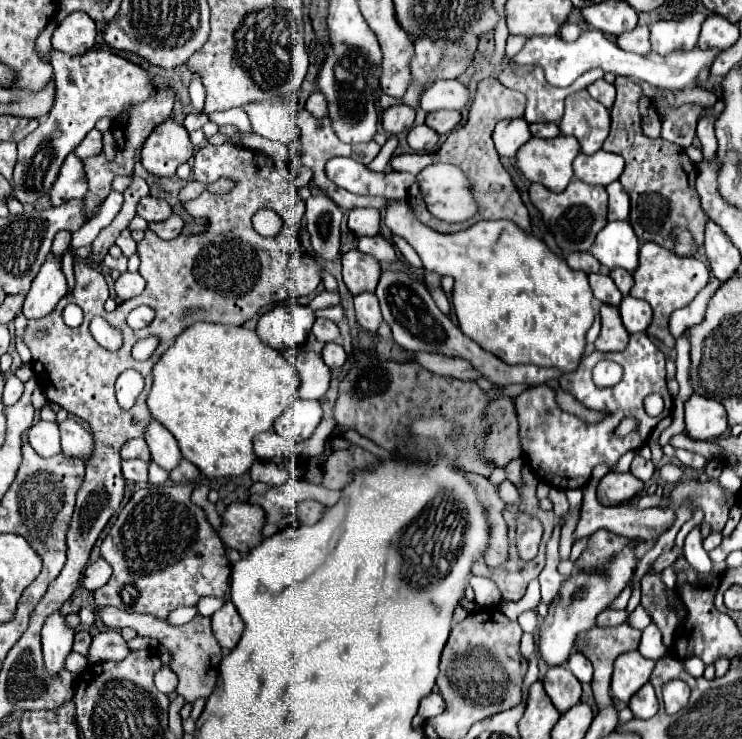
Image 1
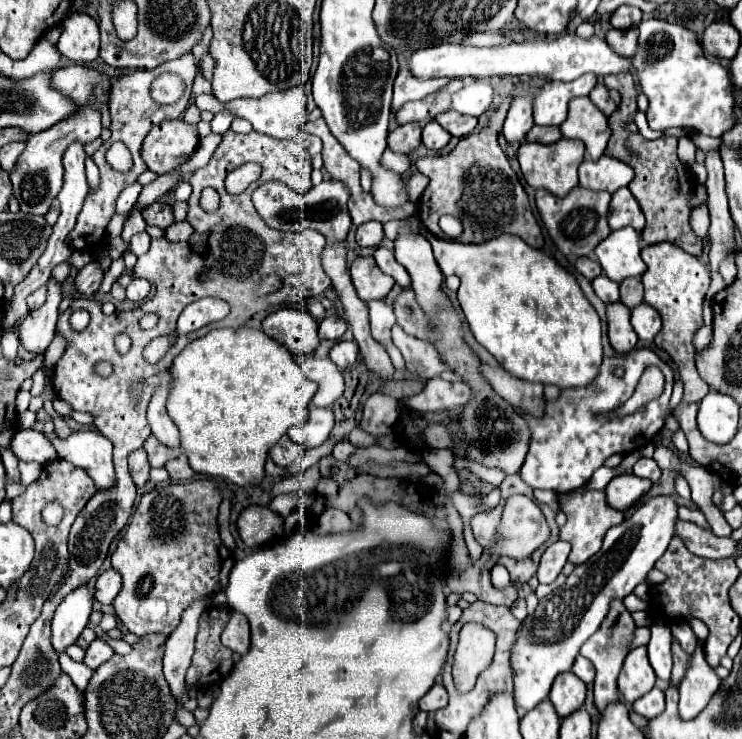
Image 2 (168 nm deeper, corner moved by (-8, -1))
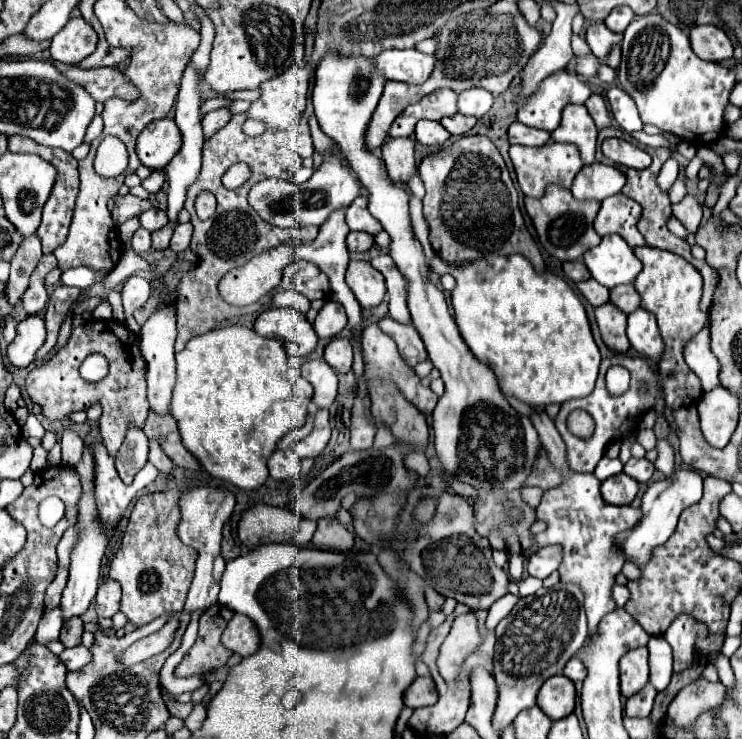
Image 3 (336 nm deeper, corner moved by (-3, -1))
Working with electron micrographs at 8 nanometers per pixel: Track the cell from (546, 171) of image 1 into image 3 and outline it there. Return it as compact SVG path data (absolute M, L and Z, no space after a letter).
M547 143L543 147L523 147L523 145L511 145L509 157L515 165L517 181L525 197L541 197L545 193L545 187L549 183L555 183L559 187L569 189L575 175L581 171L583 161L579 157L579 151L575 145L567 143Z

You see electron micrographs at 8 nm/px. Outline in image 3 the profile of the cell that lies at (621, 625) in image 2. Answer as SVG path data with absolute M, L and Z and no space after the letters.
M533 413L531 421L541 437L541 443L553 467L561 473L563 483L543 493L539 507L535 509L535 517L539 521L545 521L547 529L543 533L533 535L533 545L529 547L529 551L525 551L525 557L531 557L533 553L537 553L539 549L547 545L561 545L563 559L557 571L563 583L577 583L581 587L585 595L585 613L587 613L589 631L593 633L599 625L599 619L615 609L615 601L611 599L611 587L615 585L615 575L621 571L625 563L623 549L615 545L615 537L617 533L637 525L643 513L639 507L631 507L631 505L615 507L615 505L605 503L599 493L601 481L593 473L575 473L569 469L565 443L559 431L555 429L553 421L545 413Z

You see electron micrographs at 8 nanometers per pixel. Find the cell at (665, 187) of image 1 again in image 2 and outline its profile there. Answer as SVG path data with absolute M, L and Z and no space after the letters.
M624 75L622 83L618 83L612 89L616 89L620 93L622 101L620 101L618 111L612 113L608 119L610 129L612 129L612 137L608 141L606 155L628 163L636 173L636 177L630 181L628 189L632 191L632 195L636 197L636 201L642 207L642 213L646 215L646 227L642 231L642 241L646 245L668 241L668 243L684 249L686 253L700 257L702 237L698 237L690 227L690 213L692 213L690 199L694 195L696 183L694 183L692 169L686 167L684 163L680 163L680 159L676 155L678 138L663 136L650 141L644 139L640 133L630 133L626 129L626 125L634 121L634 113L636 113L636 97L638 97L636 83L634 83L632 75Z

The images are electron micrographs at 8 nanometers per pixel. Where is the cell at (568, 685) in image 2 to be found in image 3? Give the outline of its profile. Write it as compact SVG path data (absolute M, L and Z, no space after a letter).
M553 675L553 679L547 679L537 695L537 705L551 721L563 719L573 713L575 709L575 685L565 675Z

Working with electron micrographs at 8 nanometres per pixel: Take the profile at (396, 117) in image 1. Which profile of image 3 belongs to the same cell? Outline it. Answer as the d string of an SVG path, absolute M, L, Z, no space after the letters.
M387 139L381 149L389 179L393 183L407 183L417 173L411 139Z

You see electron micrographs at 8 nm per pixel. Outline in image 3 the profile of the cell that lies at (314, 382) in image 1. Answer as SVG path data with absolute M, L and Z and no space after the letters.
M309 359L301 365L301 375L313 385L313 403L319 409L329 409L337 397L337 373L323 359Z

